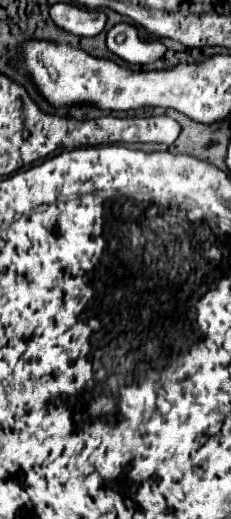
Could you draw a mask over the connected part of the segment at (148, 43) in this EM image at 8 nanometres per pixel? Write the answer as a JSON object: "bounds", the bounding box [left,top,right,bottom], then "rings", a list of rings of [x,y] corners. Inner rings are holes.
{"bounds":[106,22,166,64],"rings":[[[120,22],[108,30],[106,44],[128,64],[152,64],[166,52],[166,46],[160,40],[142,38],[140,30],[126,22]]]}

